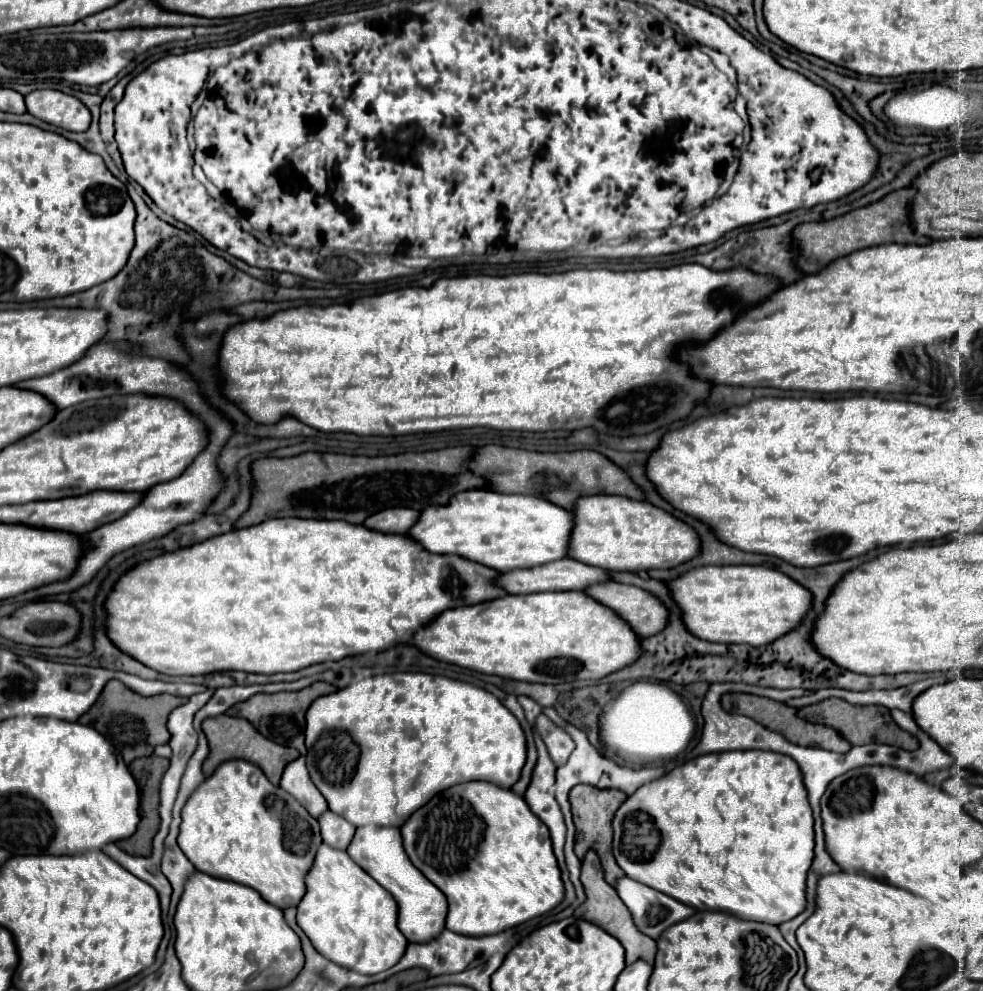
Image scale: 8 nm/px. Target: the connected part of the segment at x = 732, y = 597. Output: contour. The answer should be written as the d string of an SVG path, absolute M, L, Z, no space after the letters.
M764 565L696 567L676 581L668 581L668 587L682 609L682 619L688 631L714 643L768 645L782 637L782 633L796 629L812 609L810 589Z

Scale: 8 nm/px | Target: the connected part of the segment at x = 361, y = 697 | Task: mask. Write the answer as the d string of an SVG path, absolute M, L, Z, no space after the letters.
M388 673L388 675L368 677L368 679L358 681L358 683L348 685L346 689L340 689L336 693L318 697L310 705L305 719L305 746L308 749L306 761L308 761L310 777L312 777L314 785L318 787L318 791L328 801L330 811L338 813L340 817L346 817L346 821L350 821L356 827L366 825L366 823L402 827L406 817L410 817L410 813L414 813L414 809L420 809L422 805L426 805L426 801L430 801L430 797L434 797L434 793L440 793L442 789L448 789L452 785L466 783L466 781L480 779L480 781L490 781L494 785L510 789L520 779L522 767L526 763L526 737L524 737L524 731L522 731L518 719L492 693L488 693L486 689L480 689L476 685L470 685L470 683L464 683L464 681L456 681L456 679L450 679L450 677L442 677L442 675Z

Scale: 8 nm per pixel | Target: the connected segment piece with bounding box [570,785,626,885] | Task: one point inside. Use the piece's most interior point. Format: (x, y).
(593, 809)

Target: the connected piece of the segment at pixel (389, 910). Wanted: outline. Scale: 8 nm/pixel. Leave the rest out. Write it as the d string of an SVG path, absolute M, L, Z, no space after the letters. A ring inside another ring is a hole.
M324 843L316 853L316 861L310 873L306 875L306 895L298 905L298 925L310 937L318 953L330 957L330 961L338 965L346 965L346 969L354 969L366 975L376 975L394 967L402 959L408 945L406 937L398 929L398 907L394 897L382 885L378 885L366 871L362 871L348 857L346 851L332 849Z

